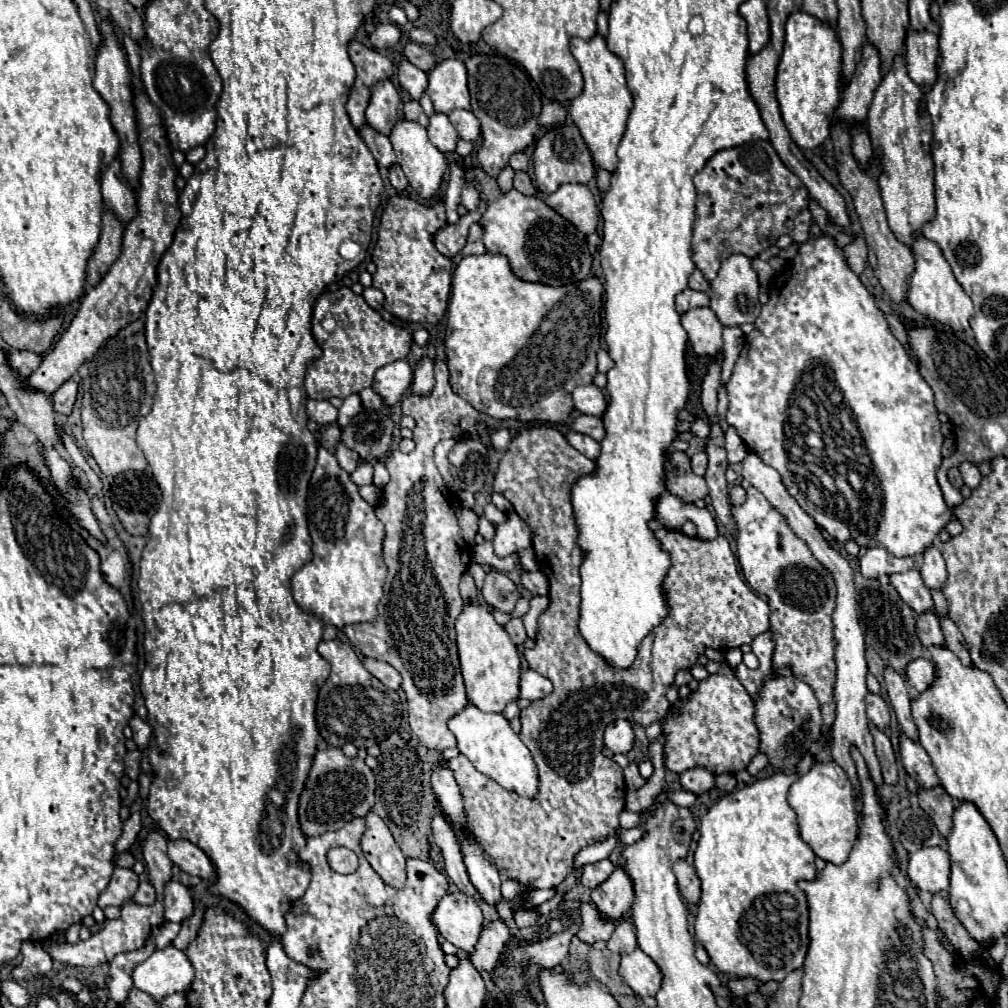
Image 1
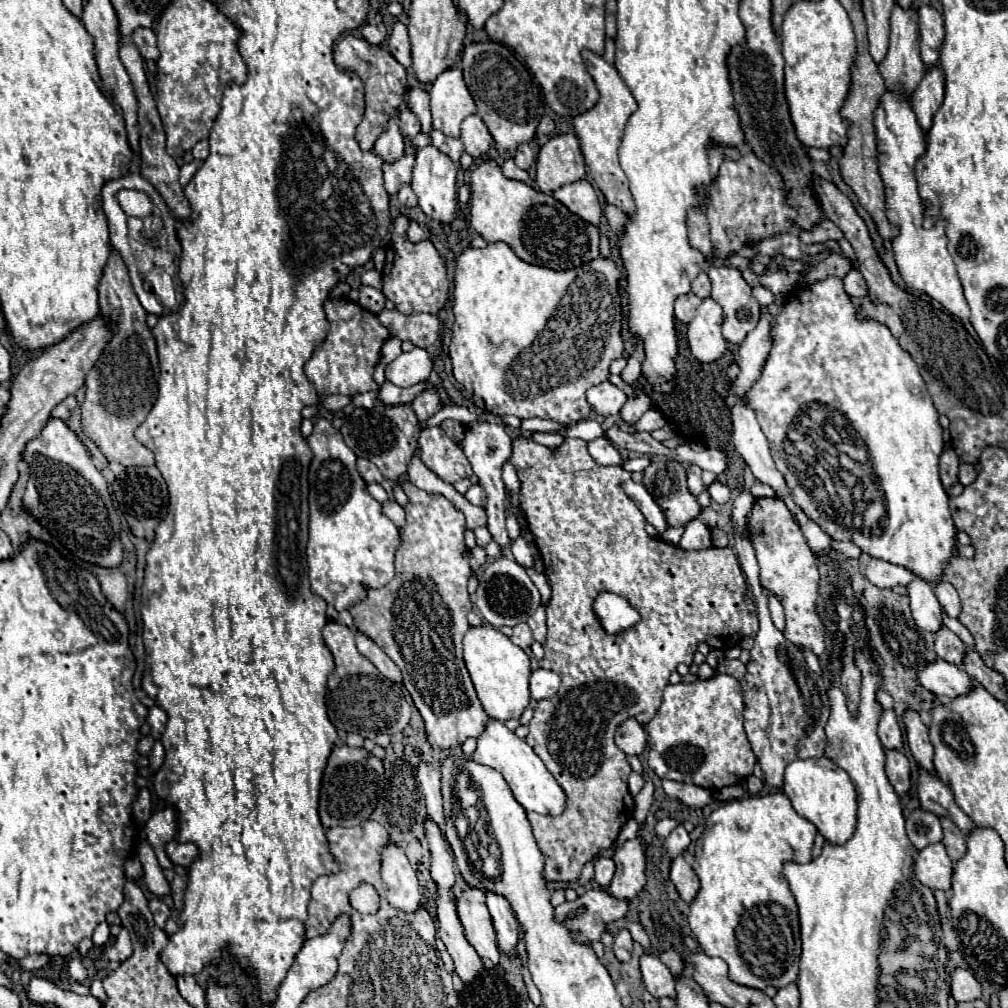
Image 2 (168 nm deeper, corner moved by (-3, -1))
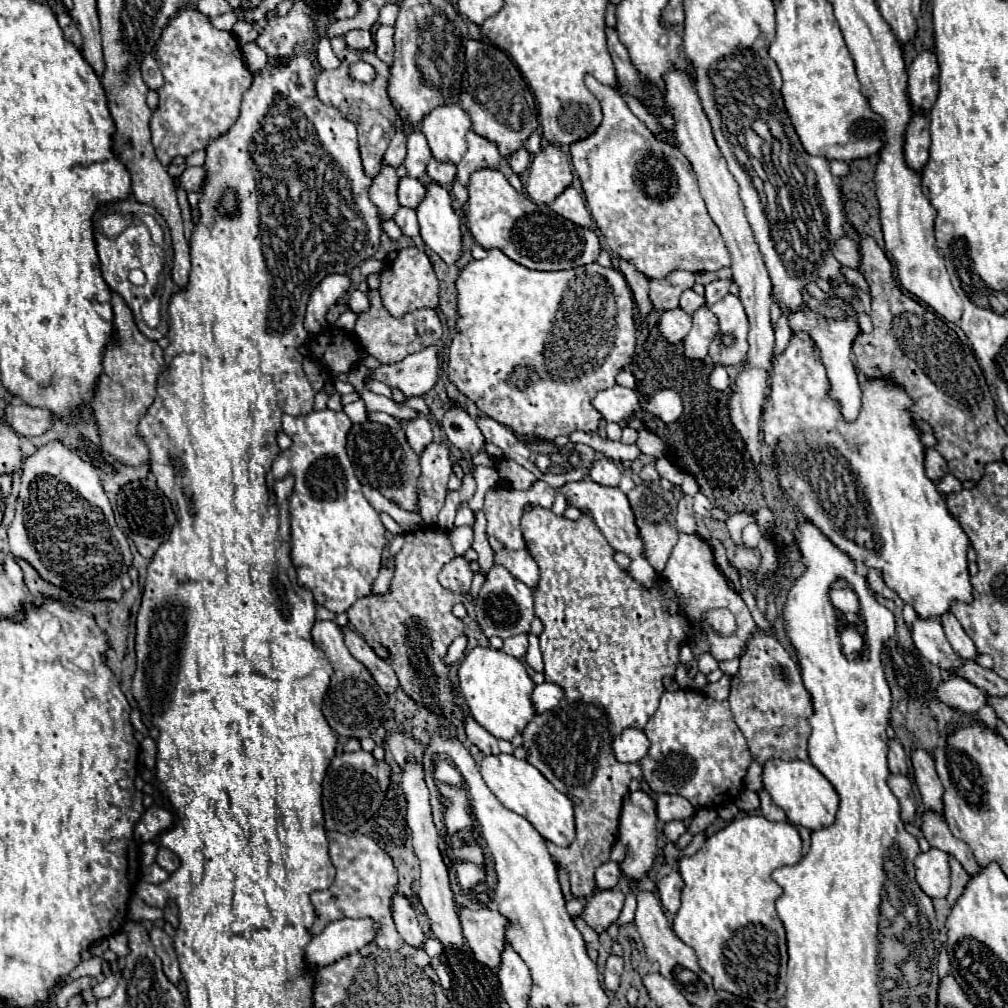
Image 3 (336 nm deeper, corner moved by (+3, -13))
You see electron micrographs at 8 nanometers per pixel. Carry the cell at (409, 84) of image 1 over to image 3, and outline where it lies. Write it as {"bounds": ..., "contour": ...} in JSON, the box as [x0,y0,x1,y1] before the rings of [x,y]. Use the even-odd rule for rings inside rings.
{"bounds":[405,128,431,178],"contour":[[[415,128],[407,136],[407,156],[405,156],[405,168],[409,178],[421,178],[425,174],[425,166],[431,158],[431,150],[427,146],[425,136]]]}

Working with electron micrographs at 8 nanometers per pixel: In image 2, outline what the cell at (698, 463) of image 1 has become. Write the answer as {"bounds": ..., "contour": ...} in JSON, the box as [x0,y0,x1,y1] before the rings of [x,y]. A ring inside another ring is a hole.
{"bounds":[687,464,703,496],"contour":[[[697,464],[689,466],[689,470],[687,470],[687,484],[689,484],[689,488],[691,488],[691,492],[695,496],[699,496],[699,492],[703,490],[703,478],[701,476],[703,476],[703,470]]]}

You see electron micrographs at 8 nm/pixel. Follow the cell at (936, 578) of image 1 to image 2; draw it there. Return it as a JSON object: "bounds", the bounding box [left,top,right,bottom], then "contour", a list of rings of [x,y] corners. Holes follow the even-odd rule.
{"bounds":[933,580,961,618],"contour":[[[939,580],[939,582],[935,582],[933,588],[935,588],[935,596],[937,596],[937,600],[941,602],[943,610],[945,610],[949,616],[957,618],[957,614],[961,612],[961,604],[959,604],[957,590],[951,586],[951,582]]]}

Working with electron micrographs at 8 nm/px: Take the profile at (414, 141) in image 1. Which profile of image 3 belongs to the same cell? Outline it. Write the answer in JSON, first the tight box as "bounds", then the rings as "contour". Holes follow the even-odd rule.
{"bounds":[417,184,461,264],"contour":[[[427,184],[427,196],[419,204],[417,220],[421,238],[437,252],[447,264],[455,264],[461,258],[461,220],[451,208],[449,190],[439,184]]]}

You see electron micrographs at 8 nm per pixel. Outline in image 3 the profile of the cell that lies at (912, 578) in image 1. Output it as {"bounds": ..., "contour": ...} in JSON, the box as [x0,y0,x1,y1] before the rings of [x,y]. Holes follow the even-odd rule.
{"bounds":[913,618,963,674],"contour":[[[917,618],[913,624],[913,642],[925,660],[933,662],[949,674],[955,674],[963,666],[963,660],[947,642],[941,622],[937,618]]]}

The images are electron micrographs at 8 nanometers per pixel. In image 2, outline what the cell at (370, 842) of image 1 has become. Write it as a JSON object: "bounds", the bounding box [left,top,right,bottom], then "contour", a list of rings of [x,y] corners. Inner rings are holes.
{"bounds":[381,842,421,912],"contour":[[[387,842],[381,854],[381,878],[385,888],[385,898],[393,908],[403,912],[413,912],[419,906],[421,890],[417,874],[405,856],[403,848],[395,842]]]}

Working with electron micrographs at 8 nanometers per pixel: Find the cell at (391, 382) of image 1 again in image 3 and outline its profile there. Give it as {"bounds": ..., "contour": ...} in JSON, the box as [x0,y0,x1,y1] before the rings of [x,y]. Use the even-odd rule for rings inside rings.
{"bounds":[371,346,437,396],"contour":[[[427,346],[425,350],[409,354],[397,364],[373,368],[371,378],[385,382],[389,388],[399,388],[407,396],[423,396],[435,386],[437,372],[437,346]]]}

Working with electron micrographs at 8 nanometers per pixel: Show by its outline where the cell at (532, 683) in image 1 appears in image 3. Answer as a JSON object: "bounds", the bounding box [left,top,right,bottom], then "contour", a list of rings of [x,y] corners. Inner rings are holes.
{"bounds":[533,682,563,712],"contour":[[[543,682],[543,684],[535,686],[535,690],[533,690],[533,704],[535,704],[537,712],[547,712],[547,710],[555,708],[561,698],[563,698],[561,686],[551,684],[551,682]]]}

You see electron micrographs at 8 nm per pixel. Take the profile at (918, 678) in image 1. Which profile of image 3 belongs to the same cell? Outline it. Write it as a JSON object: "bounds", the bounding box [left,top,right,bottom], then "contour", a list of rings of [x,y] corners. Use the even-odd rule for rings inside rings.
{"bounds":[937,676,987,712],"contour":[[[949,676],[937,688],[937,698],[957,710],[977,712],[987,706],[987,694],[961,676]]]}

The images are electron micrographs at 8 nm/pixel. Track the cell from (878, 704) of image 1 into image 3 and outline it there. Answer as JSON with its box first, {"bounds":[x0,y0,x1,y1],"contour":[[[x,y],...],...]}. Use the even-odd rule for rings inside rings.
{"bounds":[889,740,907,774],"contour":[[[889,740],[889,770],[893,774],[907,774],[907,754],[897,740]]]}

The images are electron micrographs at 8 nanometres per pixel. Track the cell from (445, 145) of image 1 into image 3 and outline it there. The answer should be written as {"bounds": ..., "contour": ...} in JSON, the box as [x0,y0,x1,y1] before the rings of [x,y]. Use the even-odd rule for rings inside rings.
{"bounds":[427,158,457,188],"contour":[[[431,158],[431,162],[429,162],[429,166],[427,166],[427,174],[439,184],[439,186],[445,186],[445,188],[449,188],[449,184],[455,180],[455,172],[457,172],[457,168],[455,168],[455,164],[451,164],[451,162],[439,162],[439,160],[435,160],[435,158]]]}

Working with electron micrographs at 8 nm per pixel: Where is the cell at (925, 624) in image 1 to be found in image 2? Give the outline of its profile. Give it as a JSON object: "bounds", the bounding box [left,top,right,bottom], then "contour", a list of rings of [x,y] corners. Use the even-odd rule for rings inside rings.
{"bounds":[935,626,967,666],"contour":[[[941,626],[941,628],[935,632],[935,652],[937,652],[937,656],[939,656],[941,660],[959,666],[959,664],[963,662],[965,650],[967,650],[967,646],[965,646],[949,628]]]}

